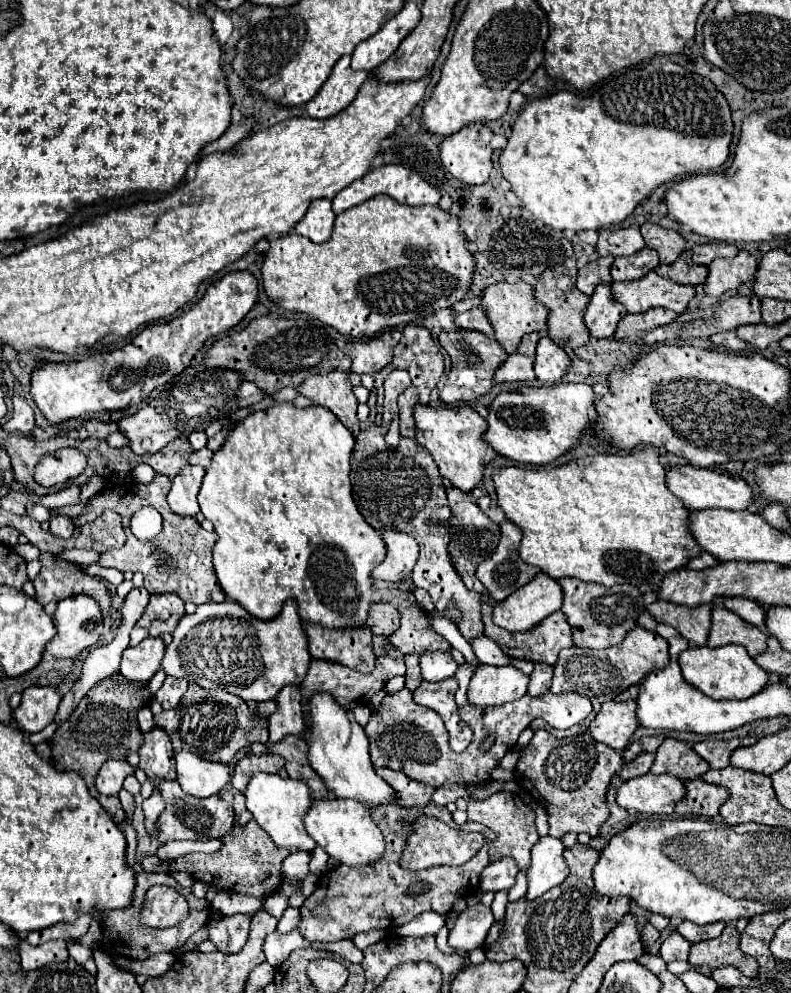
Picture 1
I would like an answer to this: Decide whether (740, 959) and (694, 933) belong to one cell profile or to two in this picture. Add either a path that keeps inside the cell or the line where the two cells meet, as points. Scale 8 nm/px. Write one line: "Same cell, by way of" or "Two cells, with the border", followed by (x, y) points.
Two cells, with the border (693, 943), (700, 943), (706, 940), (717, 938), (722, 933), (722, 930), (725, 928), (725, 924)

